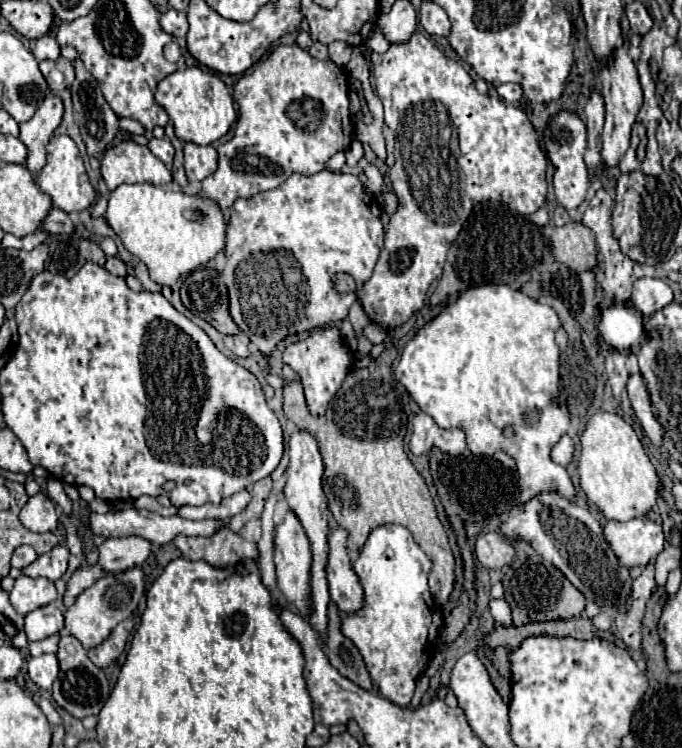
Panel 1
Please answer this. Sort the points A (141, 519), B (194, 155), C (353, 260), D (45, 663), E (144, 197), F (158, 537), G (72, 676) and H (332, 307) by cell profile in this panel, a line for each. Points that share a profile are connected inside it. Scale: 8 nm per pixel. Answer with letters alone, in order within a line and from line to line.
A F
B
C H
D
E
G

